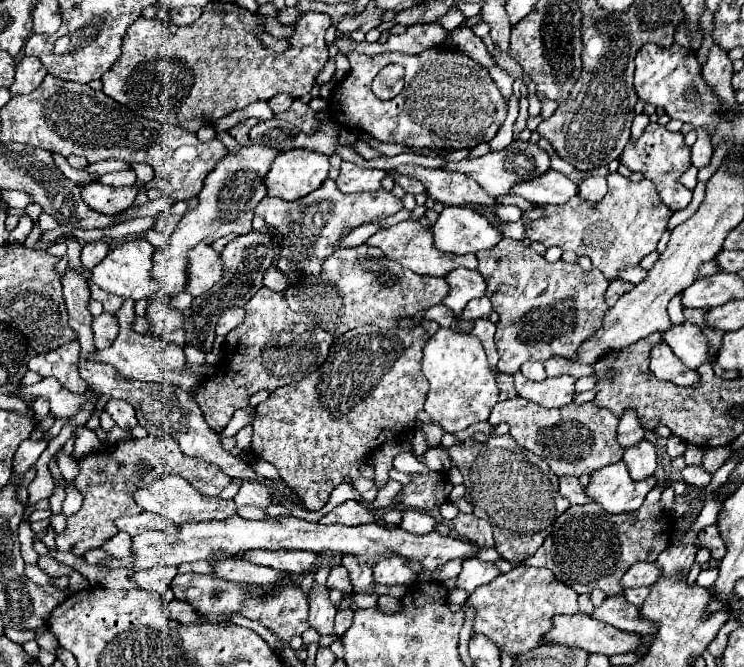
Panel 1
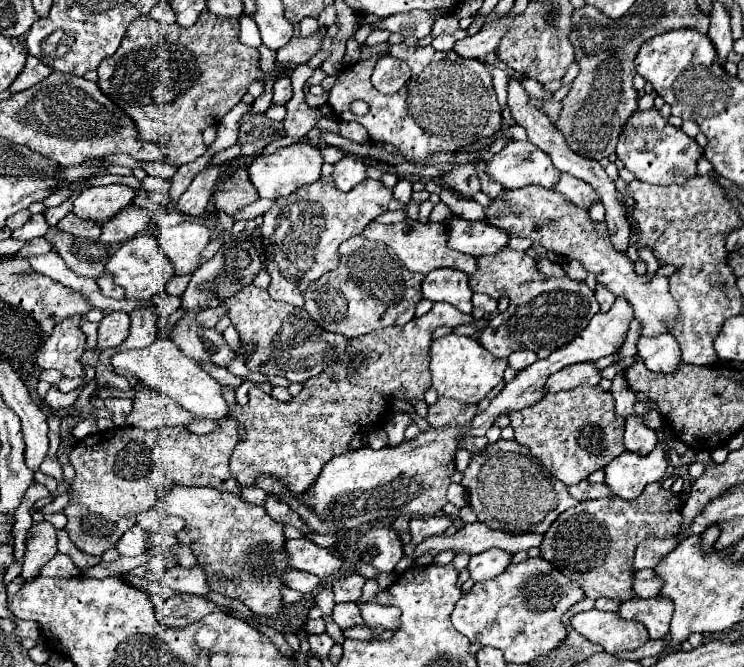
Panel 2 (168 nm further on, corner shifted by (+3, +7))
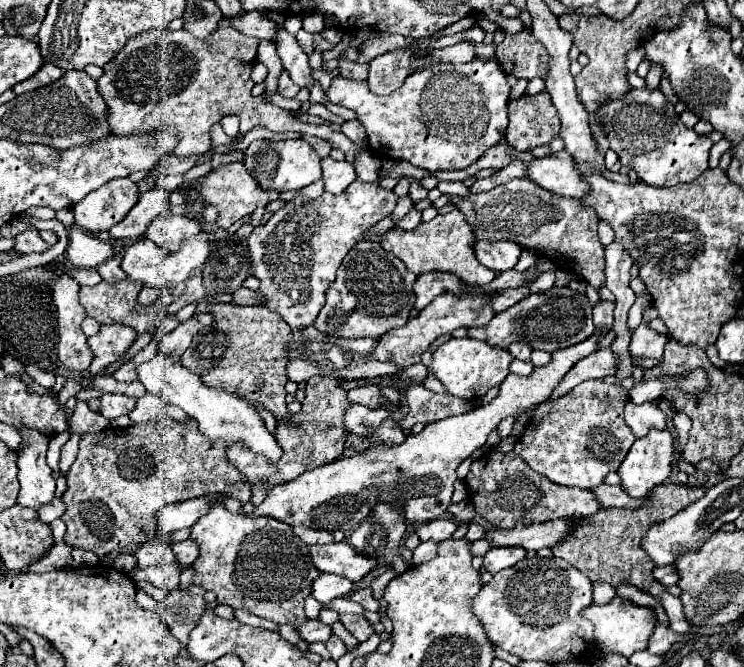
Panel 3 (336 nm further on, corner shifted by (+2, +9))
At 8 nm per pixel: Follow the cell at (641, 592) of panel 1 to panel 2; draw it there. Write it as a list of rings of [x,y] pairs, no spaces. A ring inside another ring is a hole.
[[[652,569],[636,571],[634,573],[634,587],[632,589],[634,589],[636,597],[642,597],[642,599],[656,597],[660,593],[660,579],[656,579]]]

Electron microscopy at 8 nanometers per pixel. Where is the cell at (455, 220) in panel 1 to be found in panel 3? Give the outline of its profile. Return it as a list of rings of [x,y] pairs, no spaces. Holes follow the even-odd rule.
[[[477,241],[475,253],[477,253],[477,259],[487,269],[503,273],[503,271],[509,271],[517,265],[519,255],[521,255],[521,247],[513,241],[497,241],[497,243]]]

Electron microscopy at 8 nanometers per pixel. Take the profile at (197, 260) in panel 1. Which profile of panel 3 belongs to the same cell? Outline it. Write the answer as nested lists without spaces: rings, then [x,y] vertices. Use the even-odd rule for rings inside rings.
[[[169,209],[161,213],[157,219],[153,219],[149,223],[149,229],[145,231],[145,235],[165,251],[177,251],[185,239],[195,237],[199,233],[201,227],[197,219],[185,215],[173,215],[169,213]]]

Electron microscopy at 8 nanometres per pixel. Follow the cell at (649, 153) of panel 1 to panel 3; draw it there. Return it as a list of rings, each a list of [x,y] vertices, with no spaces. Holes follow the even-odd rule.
[[[629,89],[625,97],[609,101],[597,109],[603,131],[611,149],[619,155],[621,165],[637,171],[639,179],[655,187],[673,187],[697,179],[709,161],[709,149],[713,147],[707,135],[697,135],[693,129],[679,121],[673,105],[661,93],[661,89]]]

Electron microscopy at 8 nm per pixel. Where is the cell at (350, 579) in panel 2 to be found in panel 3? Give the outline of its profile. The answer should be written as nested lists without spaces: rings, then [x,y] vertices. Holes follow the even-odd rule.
[[[365,587],[365,589],[361,589],[361,591],[351,593],[351,599],[357,601],[357,603],[361,603],[367,611],[377,611],[377,609],[379,609],[379,601],[373,597],[371,587]]]

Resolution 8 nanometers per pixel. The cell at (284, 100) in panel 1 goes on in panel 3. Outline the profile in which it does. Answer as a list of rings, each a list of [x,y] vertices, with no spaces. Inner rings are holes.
[[[281,71],[277,91],[279,91],[283,97],[295,97],[295,95],[299,93],[299,87],[291,81],[291,77],[289,77],[289,73],[287,73],[287,71]]]

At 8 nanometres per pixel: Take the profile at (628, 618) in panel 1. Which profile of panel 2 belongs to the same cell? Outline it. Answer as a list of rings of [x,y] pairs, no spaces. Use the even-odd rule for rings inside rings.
[[[654,597],[654,599],[628,599],[620,603],[616,615],[626,621],[636,621],[642,623],[650,639],[662,639],[668,629],[670,629],[670,619],[672,619],[672,601],[664,597]]]

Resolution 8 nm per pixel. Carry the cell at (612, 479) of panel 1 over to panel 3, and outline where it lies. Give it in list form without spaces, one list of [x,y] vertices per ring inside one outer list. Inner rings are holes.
[[[651,429],[647,437],[637,439],[629,451],[629,455],[625,457],[625,461],[619,467],[619,475],[623,479],[623,489],[631,495],[631,497],[647,497],[651,493],[653,487],[661,485],[667,481],[667,477],[671,475],[671,465],[673,465],[673,455],[675,455],[675,441],[673,435],[663,429]]]

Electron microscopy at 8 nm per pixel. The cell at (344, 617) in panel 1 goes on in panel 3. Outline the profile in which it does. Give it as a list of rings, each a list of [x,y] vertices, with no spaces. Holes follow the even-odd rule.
[[[341,615],[341,623],[357,641],[367,641],[373,635],[371,623],[361,615]]]

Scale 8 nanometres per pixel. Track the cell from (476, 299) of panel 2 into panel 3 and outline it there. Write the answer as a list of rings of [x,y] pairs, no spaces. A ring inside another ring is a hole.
[[[519,287],[519,289],[503,289],[499,293],[495,293],[491,297],[491,305],[495,309],[495,313],[501,313],[513,305],[517,305],[517,301],[523,301],[525,297],[529,297],[529,289],[527,287]]]

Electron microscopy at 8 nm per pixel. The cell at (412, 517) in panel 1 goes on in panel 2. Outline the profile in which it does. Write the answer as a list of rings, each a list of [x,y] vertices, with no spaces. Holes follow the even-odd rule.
[[[430,515],[430,517],[416,517],[410,519],[410,533],[412,533],[412,543],[418,545],[420,541],[424,541],[430,535],[436,533],[444,533],[448,527],[452,525],[452,521],[446,515]]]

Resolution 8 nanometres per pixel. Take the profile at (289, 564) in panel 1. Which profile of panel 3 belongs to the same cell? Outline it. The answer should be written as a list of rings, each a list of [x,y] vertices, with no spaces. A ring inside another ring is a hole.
[[[345,541],[331,545],[313,545],[309,551],[319,571],[341,575],[353,583],[361,581],[369,571],[377,567],[377,559],[355,553],[355,549]]]

